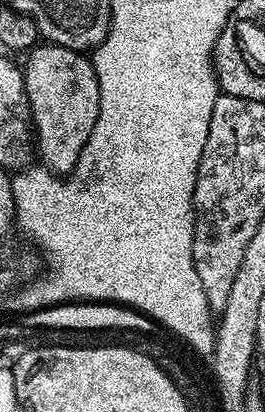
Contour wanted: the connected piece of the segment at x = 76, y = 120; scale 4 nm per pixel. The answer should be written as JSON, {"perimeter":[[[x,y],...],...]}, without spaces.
{"perimeter":[[[40,44],[27,53],[23,74],[41,163],[61,176],[71,173],[98,118],[100,89],[91,59],[65,46]]]}

